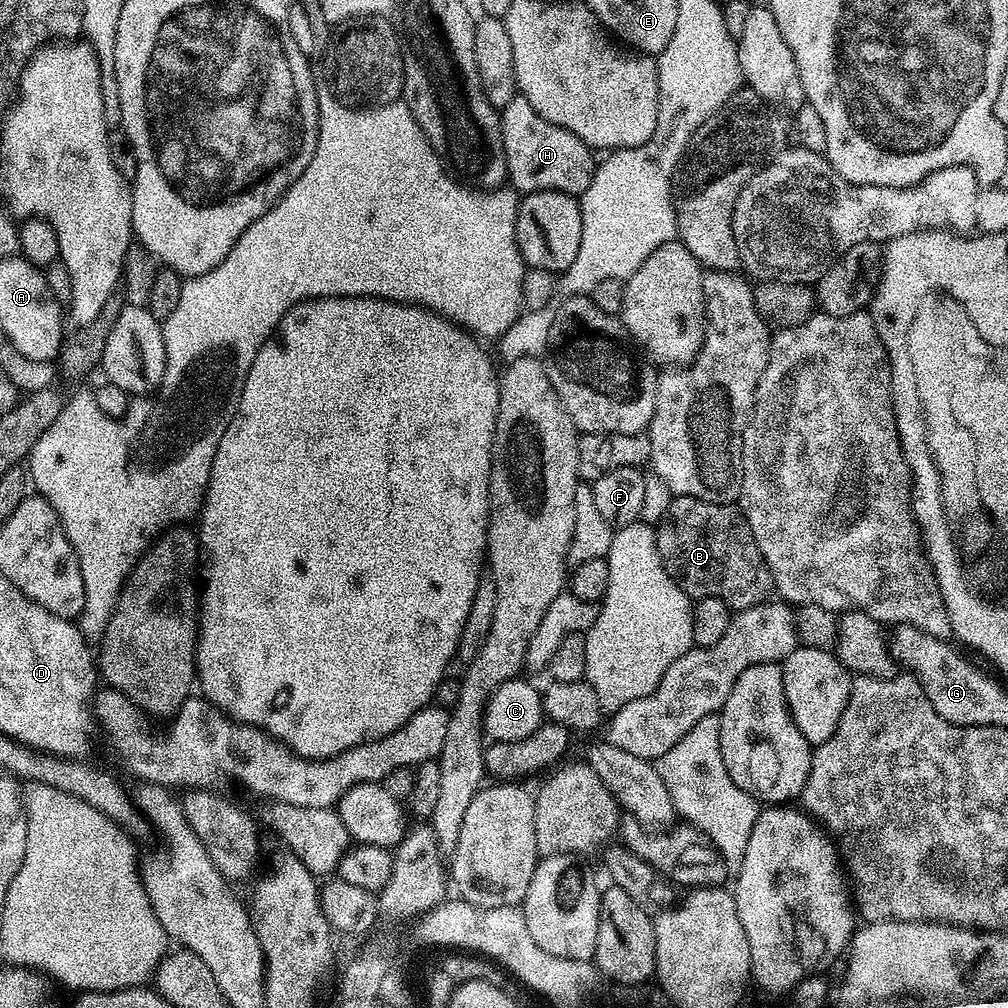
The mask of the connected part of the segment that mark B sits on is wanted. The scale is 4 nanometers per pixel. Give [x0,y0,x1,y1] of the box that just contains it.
[654,496,774,612]

